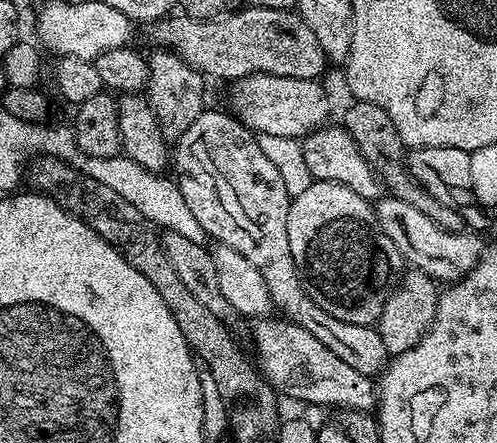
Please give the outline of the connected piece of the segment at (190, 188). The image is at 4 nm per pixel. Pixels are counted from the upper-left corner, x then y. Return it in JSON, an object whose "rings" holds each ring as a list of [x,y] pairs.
{"rings":[[[204,109],[189,124],[189,128],[173,146],[174,177],[179,184],[189,212],[197,216],[201,228],[221,246],[241,252],[265,280],[274,309],[286,321],[295,322],[309,332],[329,352],[333,352],[345,364],[357,368],[357,372],[378,376],[383,373],[389,355],[385,340],[381,340],[375,326],[349,324],[329,316],[309,296],[307,287],[295,266],[293,252],[289,252],[289,208],[293,195],[285,188],[281,172],[261,152],[258,137],[248,130],[234,114]]]}

